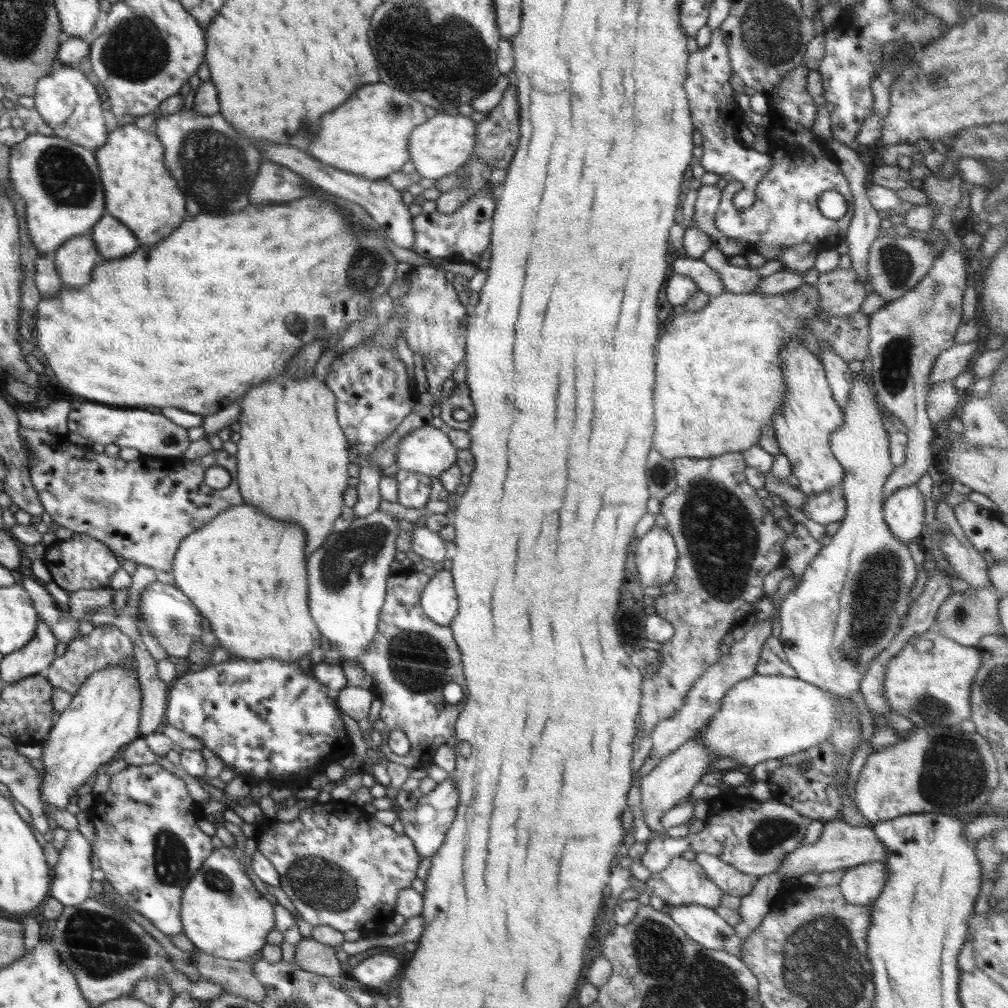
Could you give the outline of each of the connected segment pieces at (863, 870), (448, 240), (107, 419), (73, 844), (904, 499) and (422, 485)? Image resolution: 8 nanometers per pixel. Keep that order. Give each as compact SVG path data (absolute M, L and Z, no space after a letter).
M879 860L847 869L837 886L848 905L871 906L884 890L887 880L888 866Z
M487 187L480 190L472 199L453 214L441 214L437 211L432 214L422 212L413 218L414 246L413 251L418 256L428 258L450 258L454 261L477 265L482 254L490 246L493 213L495 212L495 197L498 189Z
M72 402L68 414L68 432L75 432L102 445L116 444L120 448L132 447L141 454L154 458L180 457L190 446L188 430L174 425L166 416L141 407L112 408L94 402Z
M69 830L64 848L60 850L59 859L53 869L56 871L54 884L51 886L52 898L58 900L64 906L80 905L92 895L92 872L94 868L90 864L93 848L90 842L78 831Z
M918 484L896 490L885 499L882 514L890 532L904 544L924 538L924 495Z
M399 469L394 474L398 484L398 502L410 508L424 508L431 492L431 476Z

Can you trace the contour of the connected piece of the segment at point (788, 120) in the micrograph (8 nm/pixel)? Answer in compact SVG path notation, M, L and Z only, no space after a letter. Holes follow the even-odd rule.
M805 65L796 66L784 74L778 86L771 91L779 95L775 104L769 99L770 110L766 114L770 118L766 138L770 143L768 154L773 166L768 175L758 182L753 206L742 211L733 206L732 198L743 186L731 180L721 190L719 208L715 215L714 225L718 231L728 238L744 241L748 252L762 254L769 262L778 260L786 247L802 243L814 245L818 252L835 249L845 240L854 213L854 195L848 180L842 175L827 144L812 132L817 104L806 88L808 71ZM825 190L839 192L846 199L845 216L830 220L819 212L817 199Z

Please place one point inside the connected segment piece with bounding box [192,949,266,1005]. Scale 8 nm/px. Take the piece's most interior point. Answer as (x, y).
(236, 976)

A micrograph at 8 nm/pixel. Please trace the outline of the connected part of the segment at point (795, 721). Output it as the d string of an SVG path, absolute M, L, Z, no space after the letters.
M754 674L734 684L731 690L721 699L720 710L716 711L708 722L698 730L702 746L716 757L730 758L744 767L756 767L759 763L778 758L789 758L814 745L829 741L832 733L840 723L840 707L837 699L832 699L824 690L801 680L796 676L790 678L782 675Z

